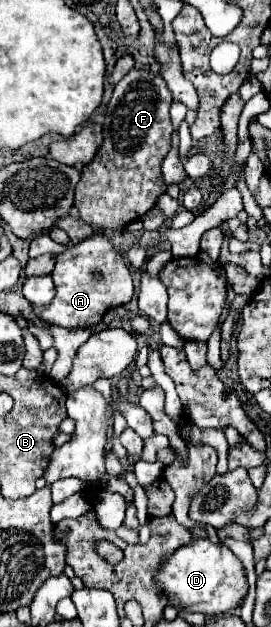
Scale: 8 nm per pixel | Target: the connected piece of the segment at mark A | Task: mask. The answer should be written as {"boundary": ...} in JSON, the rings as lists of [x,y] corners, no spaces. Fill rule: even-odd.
{"boundary":[[[100,234],[58,254],[54,272],[50,276],[56,286],[56,296],[48,306],[34,306],[34,314],[46,324],[56,324],[68,330],[90,328],[98,324],[108,308],[130,302],[134,294],[132,274],[124,254],[118,254],[116,248]],[[92,270],[98,270],[104,276],[104,280],[94,280]]]}

